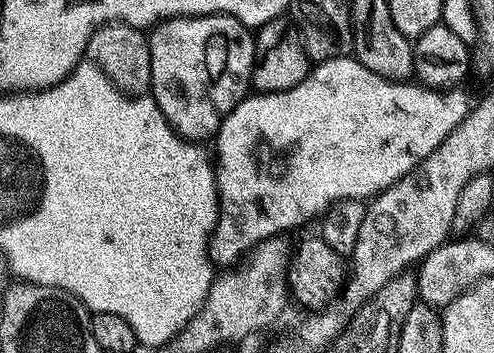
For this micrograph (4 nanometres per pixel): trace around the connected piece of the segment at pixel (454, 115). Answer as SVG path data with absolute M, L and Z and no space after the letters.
M354 56L338 57L332 61L318 62L308 73L307 77L297 87L286 89L280 93L256 92L243 98L237 107L228 117L223 118L219 132L213 138L215 153L213 149L213 164L215 166L215 191L219 202L219 219L215 222L215 232L213 234L213 245L217 250L224 249L231 253L236 249L239 255L246 255L254 245L261 244L265 239L286 234L286 229L295 229L298 225L303 225L306 221L318 218L327 212L337 201L344 201L349 197L360 199L374 198L375 194L382 193L397 179L401 179L405 174L411 173L425 160L438 145L452 133L460 123L467 118L469 112L469 100L463 94L462 88L456 87L443 91L434 91L424 87L419 83L400 83L397 81L387 81L381 75L373 75L369 67L365 67L361 62L356 61Z

